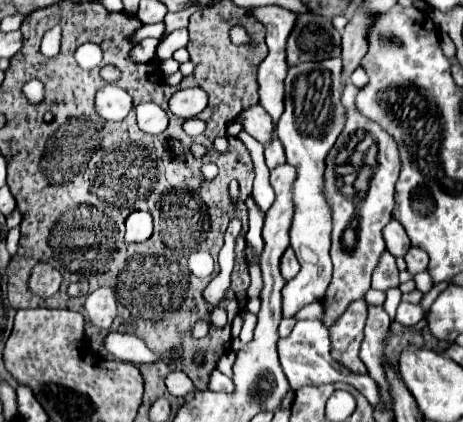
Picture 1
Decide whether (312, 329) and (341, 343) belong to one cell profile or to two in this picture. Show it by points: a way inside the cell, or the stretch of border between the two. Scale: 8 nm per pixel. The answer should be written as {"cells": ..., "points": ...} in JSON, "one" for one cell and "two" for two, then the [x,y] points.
{"cells":"two","points":[[327,327],[331,342],[332,358],[339,362],[340,366],[351,371],[351,373],[368,375]]}

